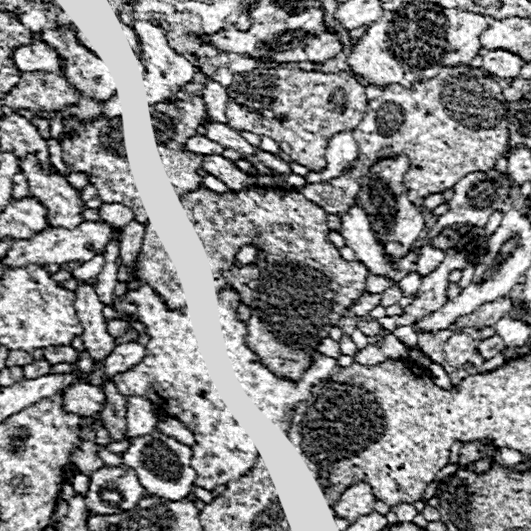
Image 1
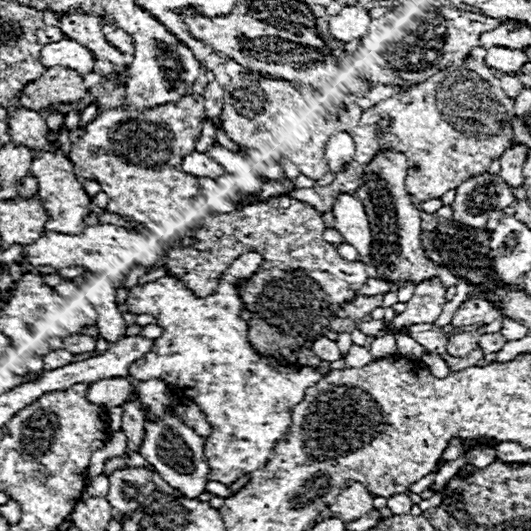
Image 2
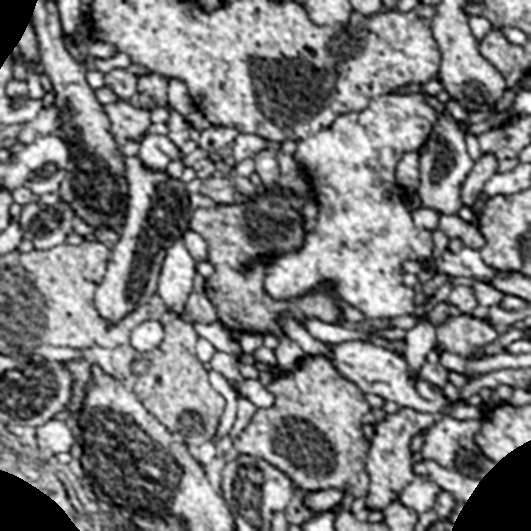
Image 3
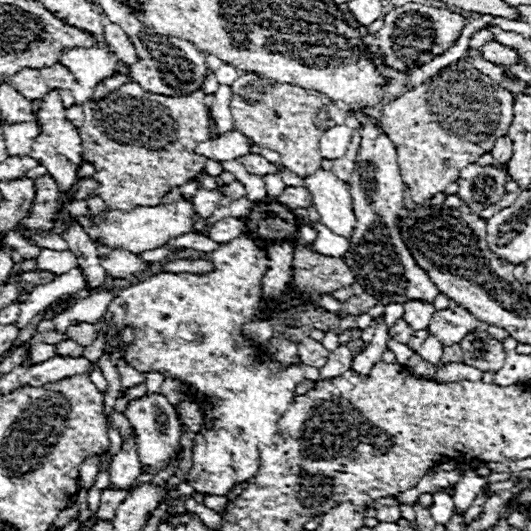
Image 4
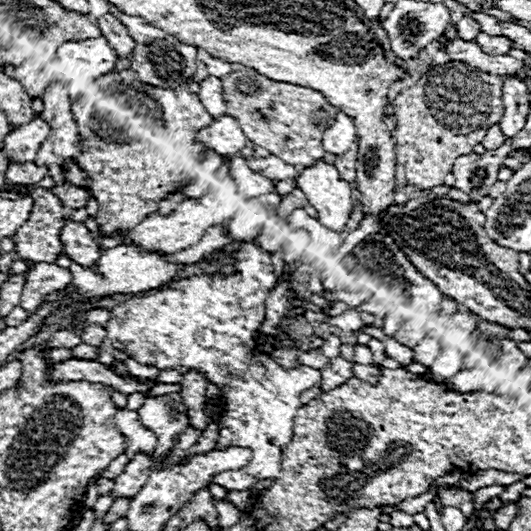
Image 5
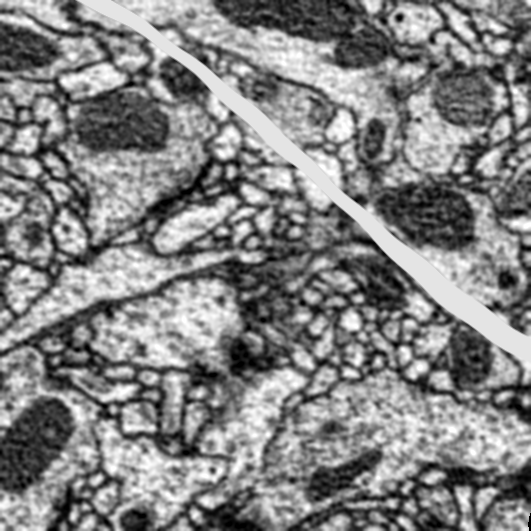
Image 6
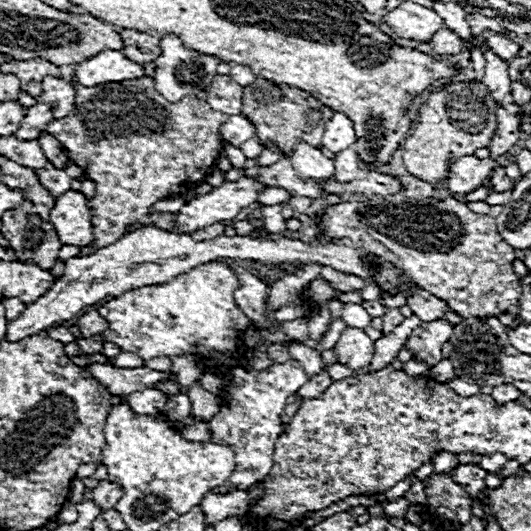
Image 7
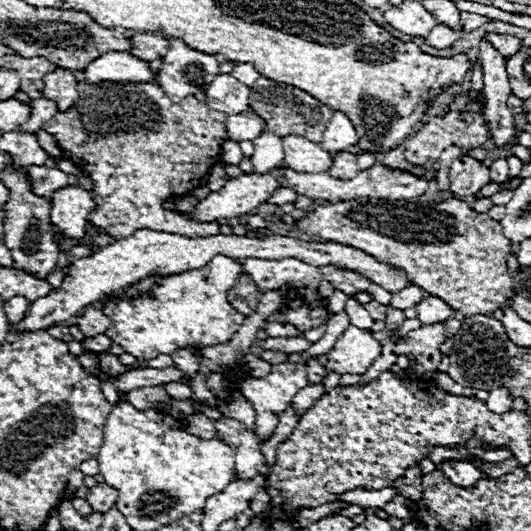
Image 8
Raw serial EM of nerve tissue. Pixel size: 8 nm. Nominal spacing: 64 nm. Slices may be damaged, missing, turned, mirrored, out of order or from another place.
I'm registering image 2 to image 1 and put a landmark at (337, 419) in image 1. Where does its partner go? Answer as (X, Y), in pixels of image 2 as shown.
(335, 420)

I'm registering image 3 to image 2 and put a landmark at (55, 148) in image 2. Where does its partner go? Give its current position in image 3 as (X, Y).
(381, 480)

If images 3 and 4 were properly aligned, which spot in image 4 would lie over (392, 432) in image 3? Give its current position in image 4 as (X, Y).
(73, 185)

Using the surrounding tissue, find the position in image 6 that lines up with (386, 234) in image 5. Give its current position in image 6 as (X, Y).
(391, 222)

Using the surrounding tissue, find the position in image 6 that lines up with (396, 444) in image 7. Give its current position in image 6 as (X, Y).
(390, 450)

